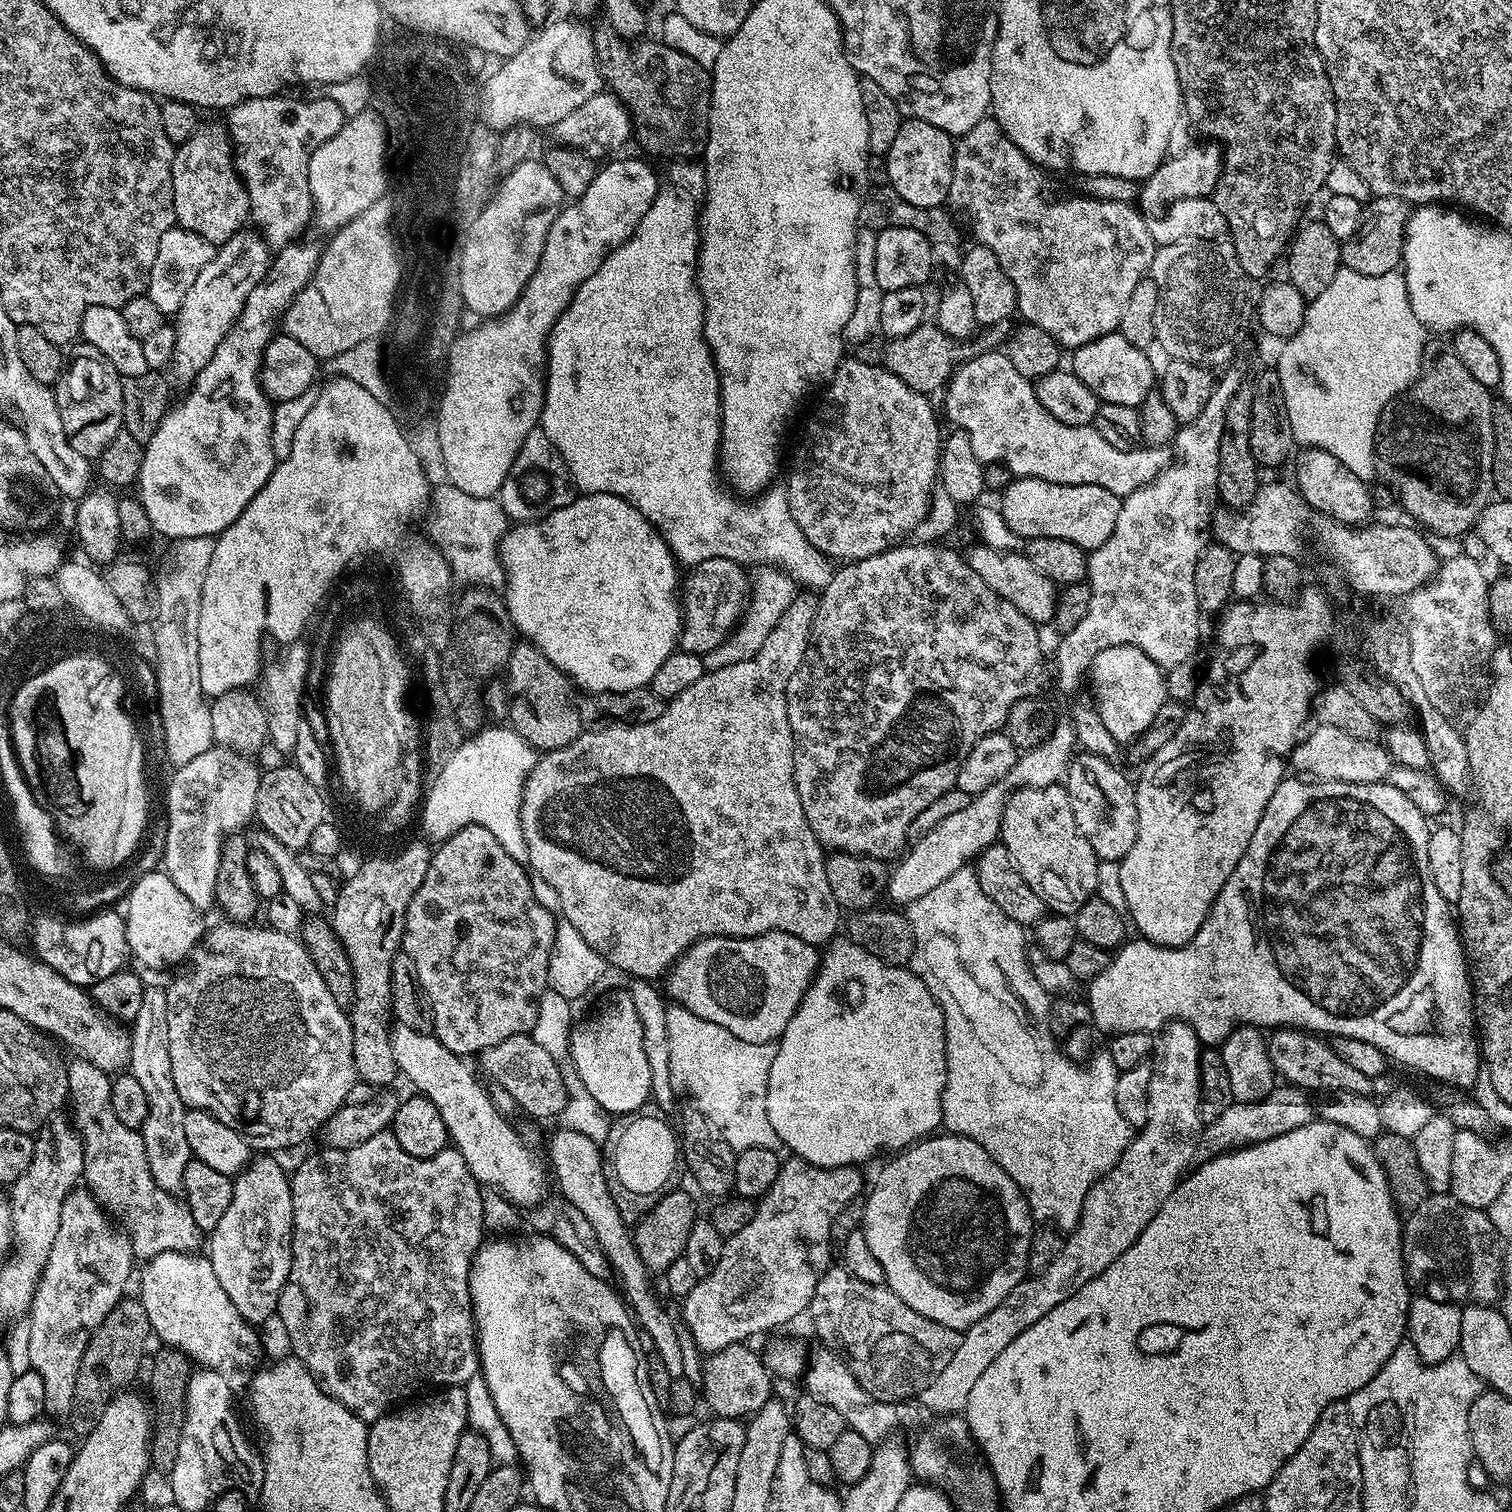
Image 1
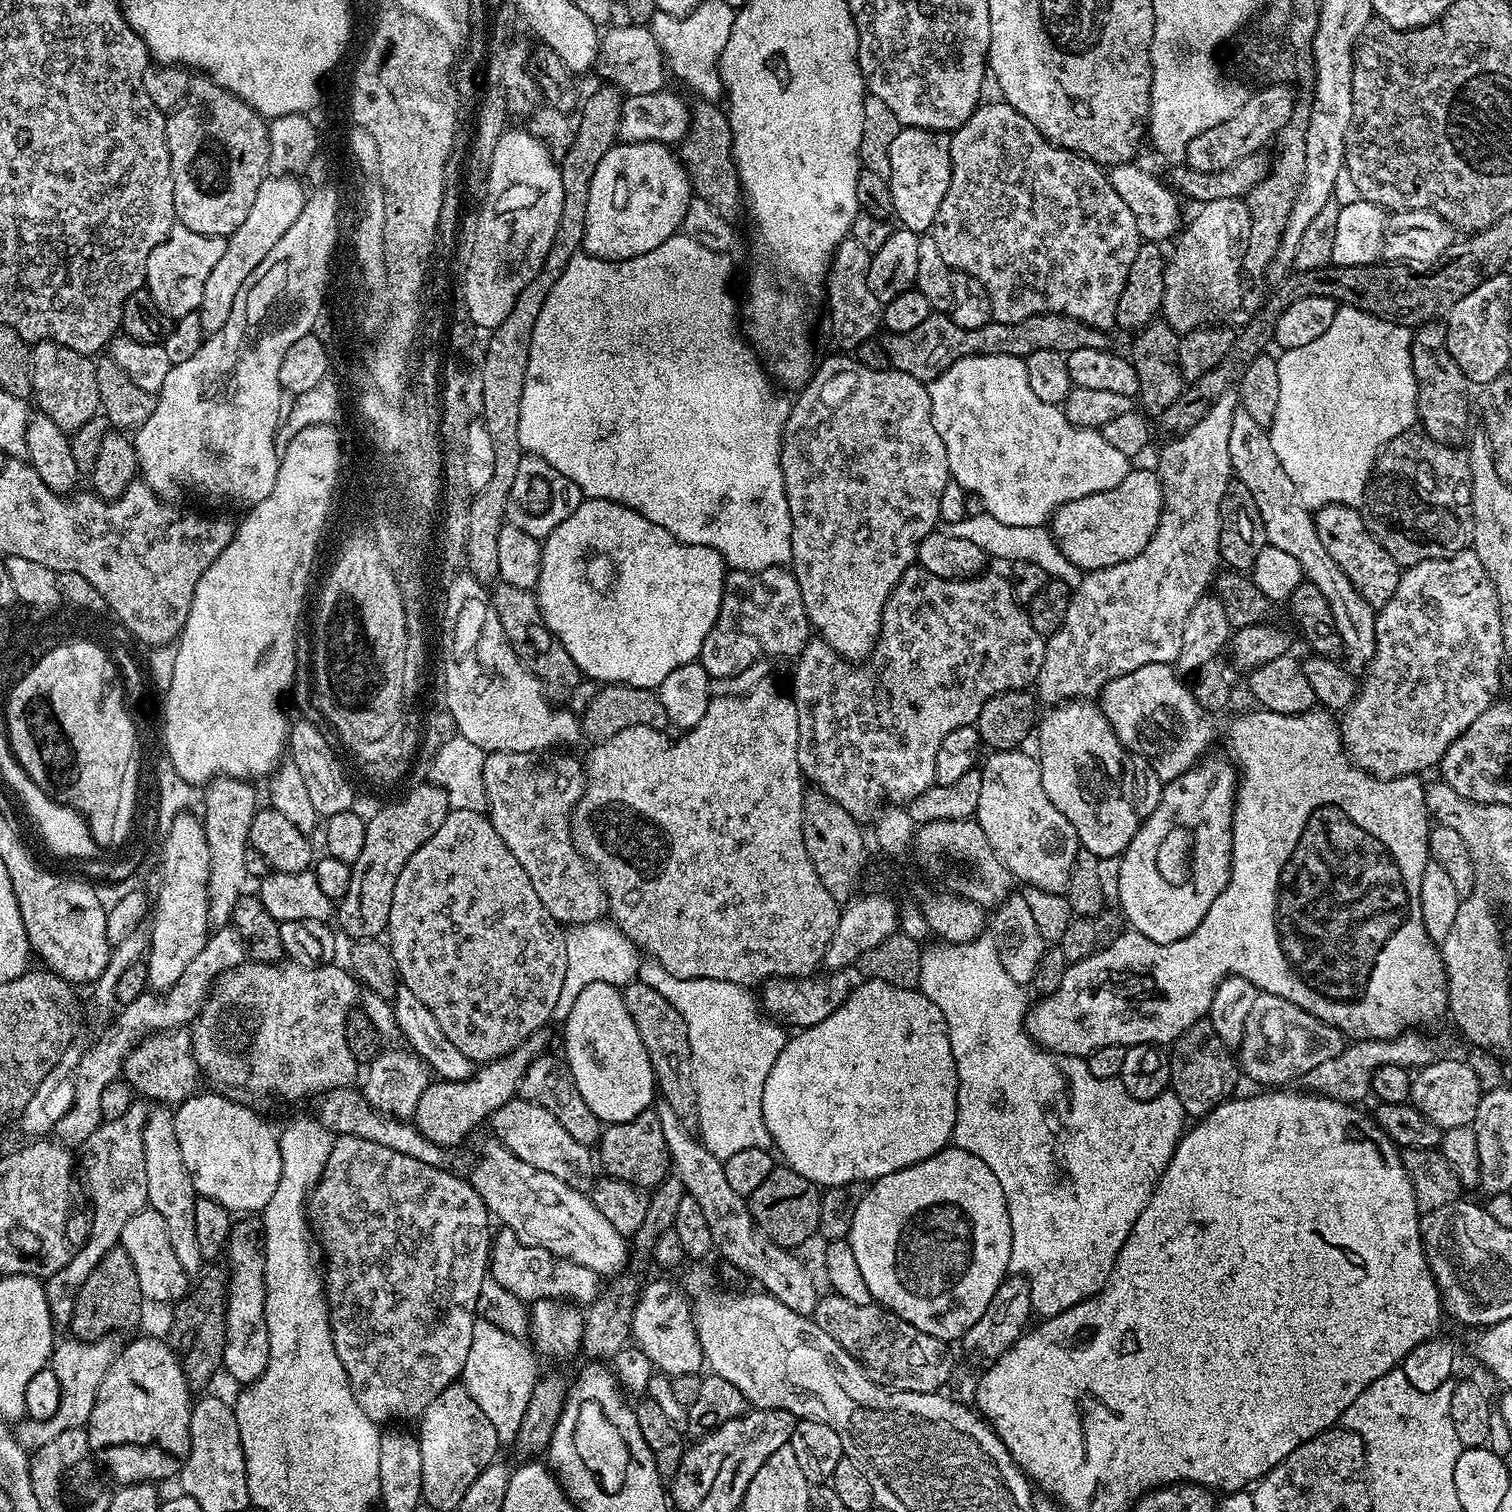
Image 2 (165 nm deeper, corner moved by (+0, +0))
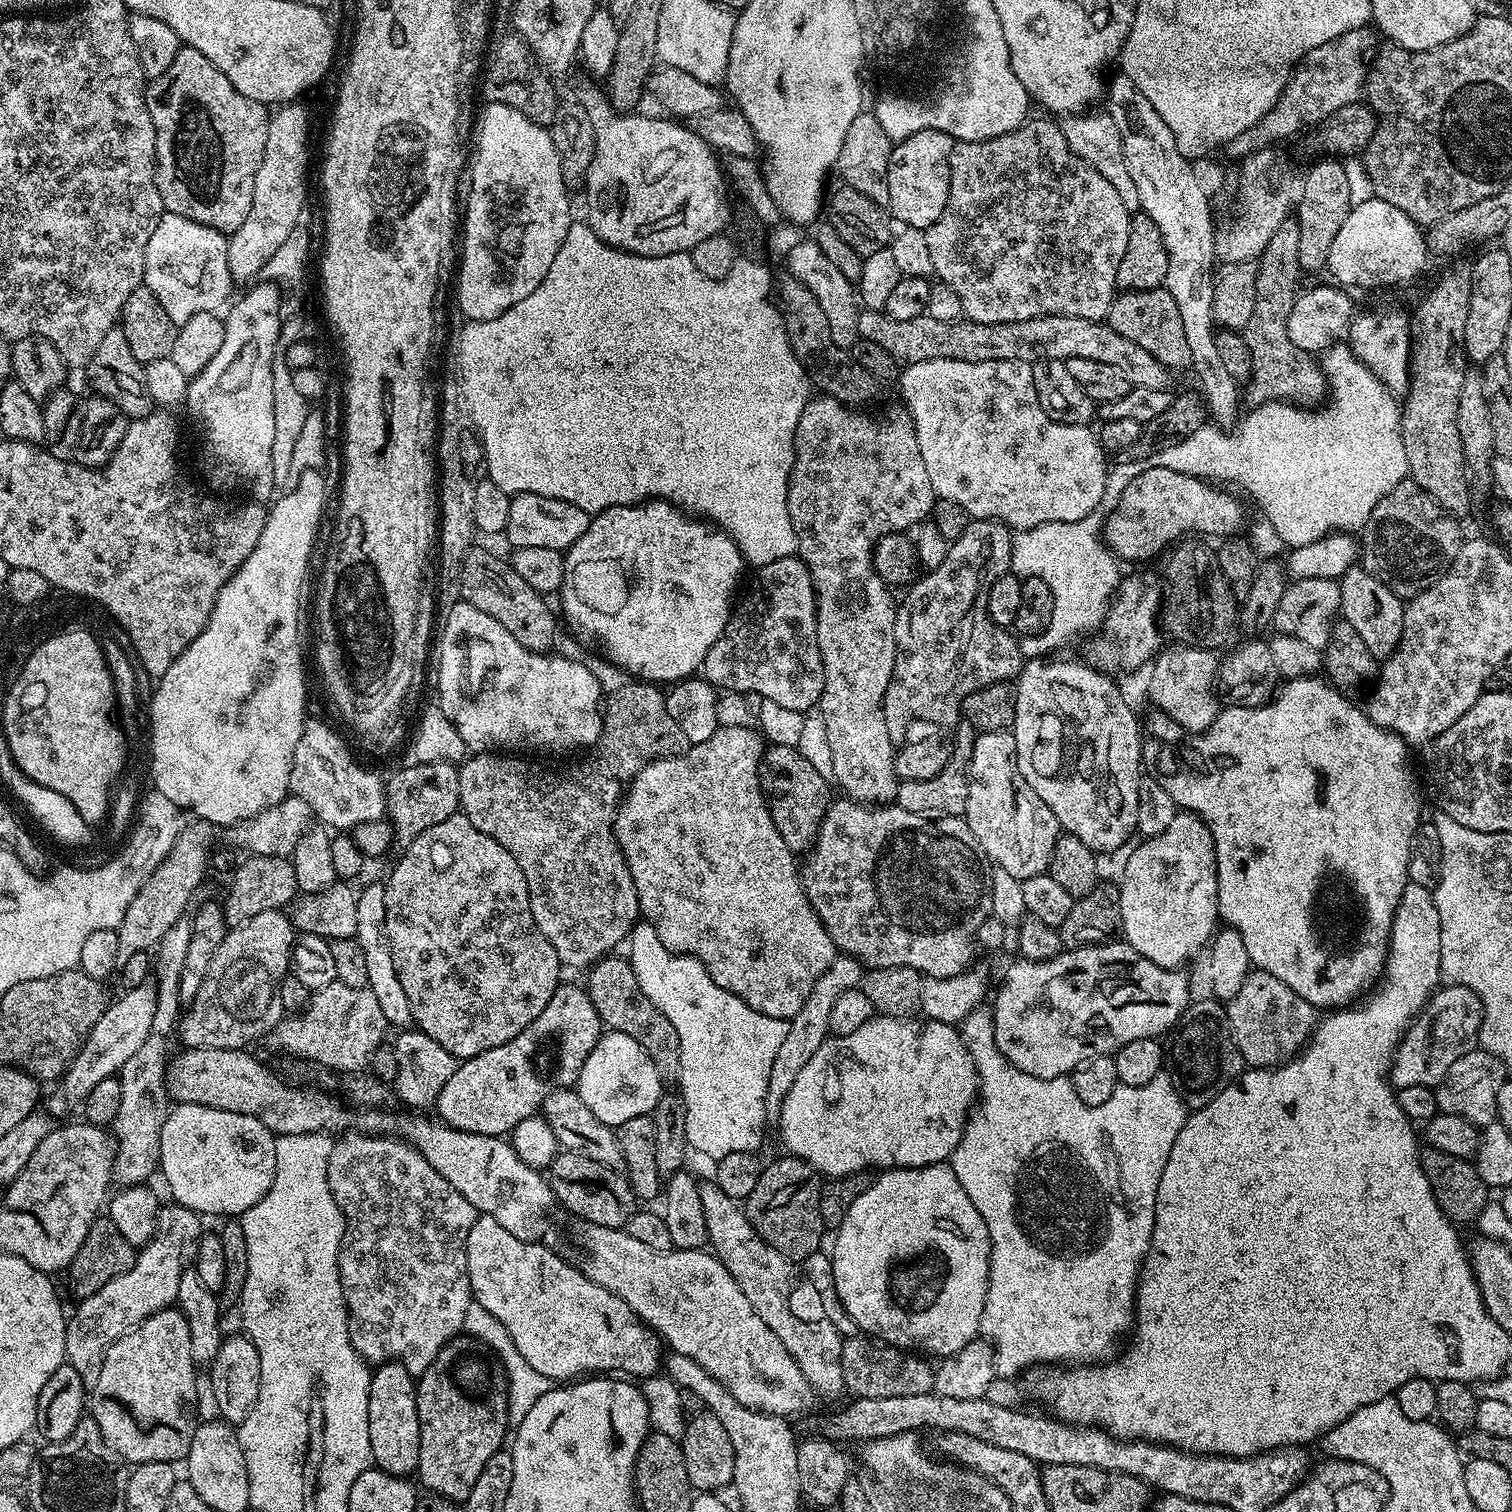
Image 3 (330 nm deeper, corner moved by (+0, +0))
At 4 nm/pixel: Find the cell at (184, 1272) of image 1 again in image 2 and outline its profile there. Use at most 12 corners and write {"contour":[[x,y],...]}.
{"contour":[[151,1206],[120,1235],[145,1301],[180,1302],[190,1273]]}

